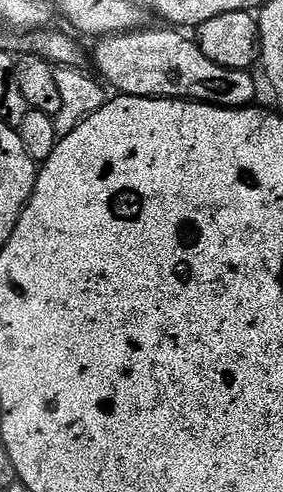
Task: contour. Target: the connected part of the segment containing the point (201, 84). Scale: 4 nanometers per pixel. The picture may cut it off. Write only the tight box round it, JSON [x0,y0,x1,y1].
[90,29,256,107]

